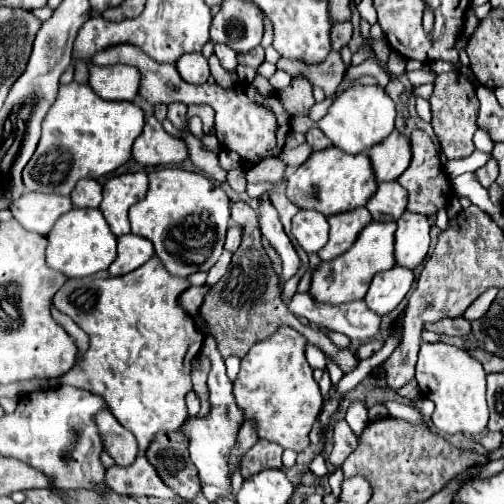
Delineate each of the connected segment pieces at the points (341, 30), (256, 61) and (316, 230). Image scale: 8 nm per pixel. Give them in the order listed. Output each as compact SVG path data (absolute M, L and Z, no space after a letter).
M336 22L332 26L332 50L344 48L352 38L352 22Z
M262 46L254 48L254 50L248 52L248 54L238 54L238 64L242 64L242 66L258 68L262 62L264 62L264 48L262 48Z
M300 210L292 218L292 234L308 254L318 252L328 242L328 228L326 216L314 210Z

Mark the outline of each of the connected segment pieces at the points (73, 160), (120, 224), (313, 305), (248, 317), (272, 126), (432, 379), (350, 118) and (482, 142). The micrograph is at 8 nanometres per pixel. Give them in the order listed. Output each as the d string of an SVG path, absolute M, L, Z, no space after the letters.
M88 84L60 86L58 98L42 122L42 138L24 168L26 190L68 196L78 180L100 178L130 160L134 140L144 126L144 112L134 102L102 100Z
M146 172L114 176L104 184L104 200L100 208L114 236L122 236L130 232L128 208L138 200L142 200L146 196L146 190L148 190Z
M296 294L288 306L296 316L304 316L316 326L342 332L348 338L356 340L372 338L372 334L376 336L376 328L380 326L380 316L376 312L370 312L364 300L332 306L316 302L310 294Z
M236 202L232 204L232 216L230 216L236 224L240 224L242 230L242 244L240 248L234 252L232 262L228 266L228 272L224 274L224 278L210 288L210 292L204 298L204 304L200 308L200 316L208 326L208 334L216 338L218 342L218 350L224 358L228 356L238 356L244 358L248 354L248 350L272 336L276 332L276 328L280 326L290 326L294 330L298 330L308 342L312 342L314 346L318 346L328 358L332 358L342 372L352 372L358 366L358 360L354 358L354 354L348 348L338 348L324 332L320 332L318 328L310 328L304 326L284 304L282 300L282 288L280 288L280 278L272 268L272 262L268 256L260 256L264 254L264 246L260 240L260 226L258 226L258 218L256 212L246 204L246 202Z
M116 44L110 46L98 54L94 54L94 60L90 60L96 66L106 64L132 64L142 74L140 84L140 96L146 98L152 104L166 104L166 102L182 102L182 104L208 104L216 112L216 138L224 150L238 152L244 166L254 166L262 162L264 158L278 156L284 148L286 136L292 128L292 116L282 108L282 102L278 96L262 96L252 84L238 84L234 88L222 88L218 84L186 84L174 64L158 64L156 60L150 60L146 52L140 48L134 48L130 44Z
M422 344L416 366L416 380L426 398L436 404L432 422L442 434L480 434L486 430L486 374L478 360L466 348L450 344Z
M354 84L340 96L336 96L328 114L318 122L318 128L330 138L330 142L336 148L348 154L360 154L370 150L374 144L382 142L394 130L394 120L396 120L396 104L384 92L384 88Z
M478 130L476 134L474 134L474 144L476 144L476 148L478 150L484 150L484 152L492 152L492 140L488 138L488 134L484 132L484 130Z

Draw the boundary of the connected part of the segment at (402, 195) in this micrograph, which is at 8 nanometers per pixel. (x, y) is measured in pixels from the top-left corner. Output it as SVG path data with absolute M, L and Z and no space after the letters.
M382 182L378 192L368 200L366 208L370 210L376 222L394 222L398 220L408 204L408 192L398 182Z

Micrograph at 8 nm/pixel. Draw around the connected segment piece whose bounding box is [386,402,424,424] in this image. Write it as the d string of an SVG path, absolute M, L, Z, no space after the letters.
M386 402L386 408L388 408L388 412L390 412L394 418L404 418L404 420L408 420L408 422L412 422L412 424L422 424L422 422L424 422L422 416L418 414L418 410L412 408L412 406L398 404L398 402Z

